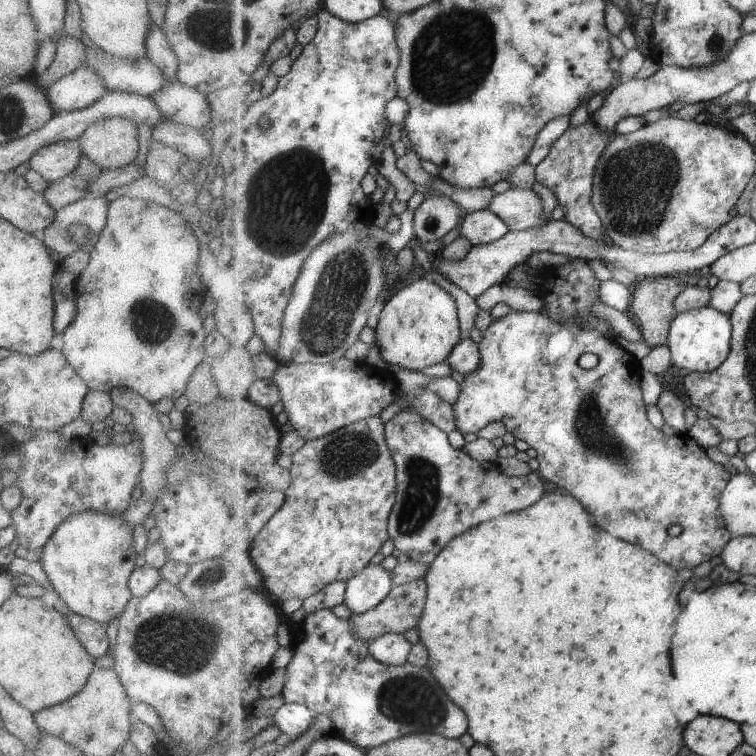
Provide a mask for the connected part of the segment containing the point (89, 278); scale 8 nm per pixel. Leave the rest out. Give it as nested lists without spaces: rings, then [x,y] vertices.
[[[118,197],[108,202],[105,227],[100,231],[98,240],[89,252],[89,263],[76,278],[77,294],[74,300],[77,313],[75,319],[63,332],[62,345],[58,349],[73,371],[85,382],[88,390],[109,392],[113,388],[124,387],[134,391],[151,405],[164,398],[175,401],[185,393],[189,376],[195,371],[195,368],[203,360],[207,360],[203,347],[204,337],[207,333],[203,329],[202,320],[210,298],[217,288],[218,285],[210,272],[203,245],[195,239],[190,224],[185,222],[179,213],[142,199]]]

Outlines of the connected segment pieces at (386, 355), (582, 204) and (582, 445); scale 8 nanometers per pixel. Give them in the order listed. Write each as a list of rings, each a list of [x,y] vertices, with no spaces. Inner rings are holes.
[[[427,276],[419,277],[401,287],[387,300],[378,315],[380,321],[375,329],[375,344],[391,370],[403,368],[418,372],[433,364],[444,363],[463,340],[455,298]]]
[[[589,119],[580,126],[571,126],[559,138],[550,149],[549,155],[536,167],[537,182],[545,188],[553,191],[559,205],[565,207],[565,219],[573,224],[589,239],[609,242],[604,222],[596,206],[592,202],[594,198],[594,182],[597,166],[600,164],[604,151],[612,144],[615,134],[603,130]]]
[[[512,310],[506,316],[498,320],[492,320],[488,328],[483,331],[483,341],[480,347],[481,363],[477,371],[466,373],[461,382],[461,393],[458,402],[453,404],[453,413],[456,419],[456,428],[462,433],[477,433],[481,428],[492,422],[501,422],[507,432],[513,434],[518,440],[529,442],[529,446],[535,449],[540,462],[540,476],[548,482],[569,490],[589,512],[597,518],[597,524],[611,532],[613,536],[627,540],[631,544],[641,544],[643,548],[649,548],[659,560],[665,560],[667,564],[673,564],[675,568],[695,568],[702,562],[711,560],[715,556],[720,557],[725,546],[732,540],[733,535],[725,528],[720,510],[720,499],[726,490],[728,483],[733,478],[725,465],[715,464],[707,452],[691,436],[675,434],[667,437],[661,430],[657,430],[651,420],[647,418],[647,405],[644,400],[642,379],[644,372],[641,370],[641,360],[637,360],[633,354],[629,354],[623,346],[619,346],[614,339],[605,337],[596,327],[578,325],[575,321],[557,321],[546,311],[517,311]],[[679,524],[682,531],[679,536],[669,534],[669,526]]]

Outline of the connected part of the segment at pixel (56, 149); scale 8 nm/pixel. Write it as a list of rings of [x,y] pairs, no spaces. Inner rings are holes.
[[[69,139],[39,148],[28,162],[33,172],[49,184],[72,174],[81,156],[77,140]]]

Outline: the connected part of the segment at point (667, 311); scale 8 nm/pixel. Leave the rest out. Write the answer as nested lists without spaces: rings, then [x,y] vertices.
[[[647,275],[636,284],[632,292],[631,311],[639,320],[642,339],[649,344],[651,349],[659,345],[668,345],[670,325],[679,314],[676,310],[676,299],[687,288],[688,285],[683,280],[679,280],[677,275]]]

